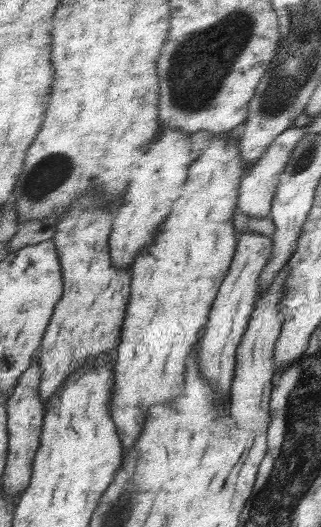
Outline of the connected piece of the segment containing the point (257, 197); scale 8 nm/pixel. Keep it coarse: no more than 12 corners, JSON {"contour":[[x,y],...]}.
{"contour":[[290,127],[241,178],[238,212],[268,217],[293,150]]}

